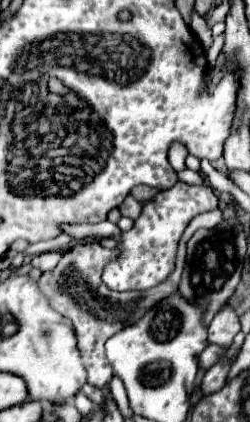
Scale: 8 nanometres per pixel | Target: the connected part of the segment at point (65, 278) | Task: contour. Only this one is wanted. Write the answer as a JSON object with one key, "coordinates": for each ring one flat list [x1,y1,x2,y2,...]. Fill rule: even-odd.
{"coordinates":[[220,209,212,211,210,215,196,215,196,219,192,219,180,239,178,245,178,255,176,255,176,269,168,275,166,281,162,281,160,285,148,289,148,291,112,291,102,283,102,271,108,265,108,257,118,257,118,249,104,249,98,241,94,243,82,243,76,245,70,253,66,253,60,263,52,269,52,271,44,271,42,277,38,279,40,289,44,291,44,295,48,295,52,307,62,313,64,317,68,317,76,329,76,341,78,341,78,349,84,357,84,365,86,365,86,373,88,373,88,383,94,387,104,387,108,385,108,381,112,379,112,367,106,361,104,355,104,343,108,337,112,337,116,331,124,329,126,325,136,323,136,319,140,319,140,315,144,315,144,311,148,311,150,307,154,307,160,299,176,293,178,283,180,283,180,273,184,269,184,255,186,255,186,241,194,235,196,229,200,227,216,227,222,221,222,213]]}

